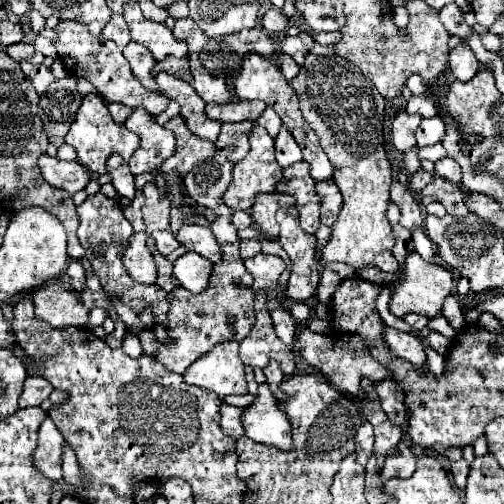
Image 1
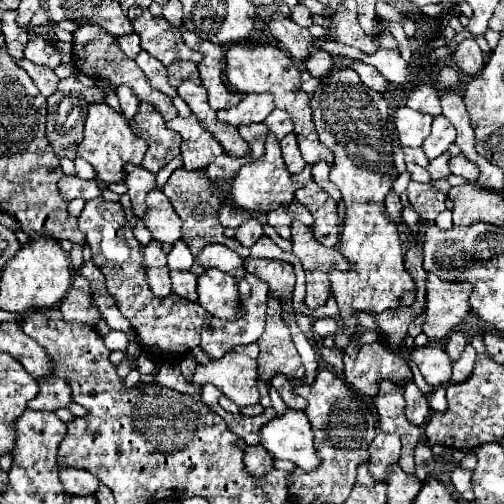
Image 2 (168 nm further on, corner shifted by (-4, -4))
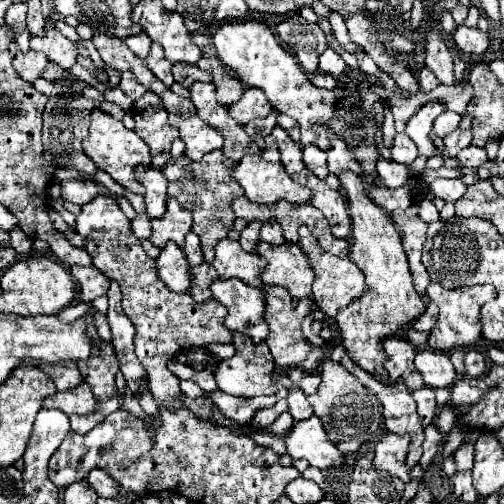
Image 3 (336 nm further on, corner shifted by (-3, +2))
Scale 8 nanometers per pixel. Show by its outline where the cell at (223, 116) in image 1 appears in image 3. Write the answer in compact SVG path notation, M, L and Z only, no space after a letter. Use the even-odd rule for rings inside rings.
M245 88L241 100L229 106L231 118L239 124L247 124L253 118L265 118L269 112L273 112L273 106L259 88Z

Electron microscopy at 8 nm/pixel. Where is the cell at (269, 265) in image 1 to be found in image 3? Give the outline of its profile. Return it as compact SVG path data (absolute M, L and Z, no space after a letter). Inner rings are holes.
M261 242L255 248L255 254L267 260L267 266L261 270L265 286L283 286L297 300L311 294L313 270L297 244L271 246Z

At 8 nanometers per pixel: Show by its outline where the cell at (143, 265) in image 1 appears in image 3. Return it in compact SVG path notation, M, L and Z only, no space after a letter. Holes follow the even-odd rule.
M167 242L161 248L161 254L155 258L155 268L161 282L173 292L187 292L189 288L189 264L185 264L185 254L173 242Z

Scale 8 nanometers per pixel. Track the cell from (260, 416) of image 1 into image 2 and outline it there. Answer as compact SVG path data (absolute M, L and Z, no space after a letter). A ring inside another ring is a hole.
M288 410L284 416L276 416L260 430L262 446L272 458L290 460L304 472L318 468L318 456L314 448L314 430L304 412Z

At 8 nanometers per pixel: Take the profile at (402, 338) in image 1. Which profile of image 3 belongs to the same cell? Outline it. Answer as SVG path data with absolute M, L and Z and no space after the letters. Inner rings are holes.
M433 348L417 350L415 366L421 372L425 386L429 388L447 388L449 384L453 384L453 380L457 380L457 372L445 352L433 352Z

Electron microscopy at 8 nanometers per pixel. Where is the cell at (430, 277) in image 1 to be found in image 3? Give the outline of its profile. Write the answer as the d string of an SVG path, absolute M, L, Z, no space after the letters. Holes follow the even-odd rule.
M429 282L427 296L429 300L439 308L439 318L435 328L429 332L429 346L433 350L449 350L453 346L471 346L481 338L481 326L479 326L479 310L485 302L495 298L495 288L491 284L481 286L467 286L467 288L453 288L445 290L437 282Z

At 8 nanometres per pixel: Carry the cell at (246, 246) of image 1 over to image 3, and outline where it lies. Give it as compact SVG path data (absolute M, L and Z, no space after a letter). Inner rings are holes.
M275 220L263 222L261 240L263 240L263 242L269 242L269 244L285 244L285 238L283 238L283 234L281 234L281 226L279 226Z

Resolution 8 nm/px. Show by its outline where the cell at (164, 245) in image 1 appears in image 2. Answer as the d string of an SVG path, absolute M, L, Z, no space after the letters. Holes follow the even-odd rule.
M178 240L178 242L174 244L174 248L170 250L170 254L168 254L168 266L170 266L172 270L190 270L192 262L194 262L194 256L190 254L186 242Z

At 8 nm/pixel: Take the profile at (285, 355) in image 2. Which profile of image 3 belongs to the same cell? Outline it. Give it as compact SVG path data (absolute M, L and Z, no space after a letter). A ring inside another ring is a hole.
M281 286L265 288L265 322L269 326L269 336L265 342L273 354L273 362L279 368L303 368L303 370L311 372L311 370L317 370L319 358L325 356L327 350L319 348L319 346L309 346L307 340L303 338L303 332L301 332L301 320L313 308L315 308L315 304L309 298L303 298L293 306L293 298Z

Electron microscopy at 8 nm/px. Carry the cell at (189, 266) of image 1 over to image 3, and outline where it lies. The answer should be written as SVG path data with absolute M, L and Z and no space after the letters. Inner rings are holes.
M215 278L211 282L211 294L227 308L225 326L233 332L245 332L253 340L261 342L267 336L267 324L263 318L265 296L259 288L247 286L237 278Z

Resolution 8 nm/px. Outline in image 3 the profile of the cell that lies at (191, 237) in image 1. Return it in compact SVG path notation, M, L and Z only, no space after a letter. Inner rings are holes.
M223 238L215 244L215 260L213 260L215 270L219 272L221 278L241 278L249 286L261 288L261 278L257 272L261 272L261 258L249 252L243 252L239 242Z

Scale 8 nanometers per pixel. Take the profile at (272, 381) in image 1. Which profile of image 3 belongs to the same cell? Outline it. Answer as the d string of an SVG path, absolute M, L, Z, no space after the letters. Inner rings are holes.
M281 376L281 382L283 382L283 384L287 386L287 390L289 390L287 402L289 402L289 412L291 412L293 420L305 420L305 418L313 416L313 408L309 406L307 396L305 396L299 388L291 386L291 384L287 382L287 376Z

